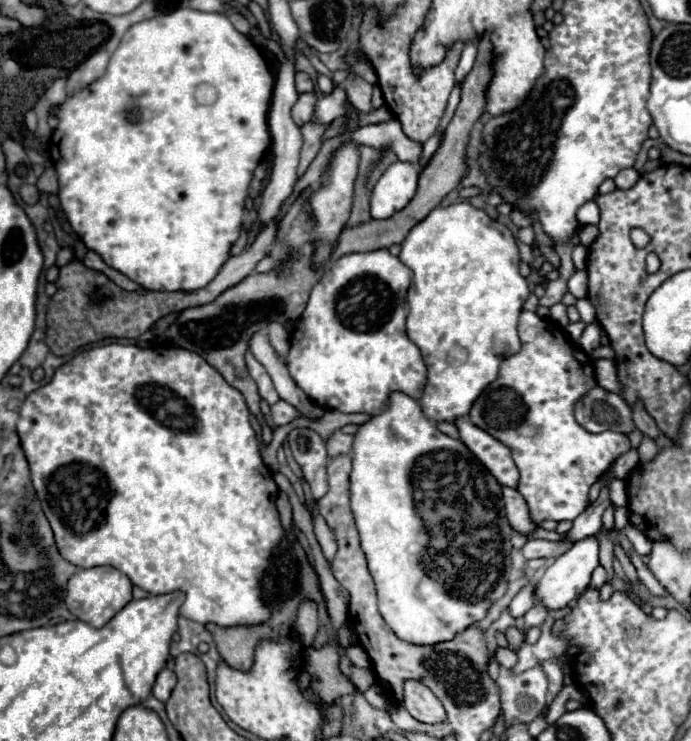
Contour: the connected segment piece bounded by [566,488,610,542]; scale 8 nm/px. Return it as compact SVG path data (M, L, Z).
M608 488L602 490L602 494L598 496L596 502L592 502L582 514L574 520L574 526L568 534L566 540L582 540L582 538L588 538L588 536L594 536L598 534L598 530L602 528L602 512L610 506L610 498L608 498Z

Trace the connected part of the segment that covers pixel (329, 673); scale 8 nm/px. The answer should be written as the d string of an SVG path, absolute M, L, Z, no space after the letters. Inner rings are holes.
M330 646L322 650L304 652L304 670L318 682L310 682L310 690L320 698L320 706L334 704L340 696L350 694L354 690L352 682L340 674L338 662L340 662L342 650L334 650Z

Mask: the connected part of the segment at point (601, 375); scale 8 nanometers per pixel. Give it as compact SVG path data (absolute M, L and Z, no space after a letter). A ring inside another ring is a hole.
M596 360L594 362L594 374L596 374L596 382L616 394L622 394L622 384L618 380L618 370L614 360Z

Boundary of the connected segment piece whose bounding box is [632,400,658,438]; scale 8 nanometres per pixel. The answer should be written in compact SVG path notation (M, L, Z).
M636 400L636 402L632 404L632 418L634 418L634 424L638 426L638 430L640 430L642 434L652 436L652 438L658 436L658 426L656 426L654 418L644 410L642 400Z

